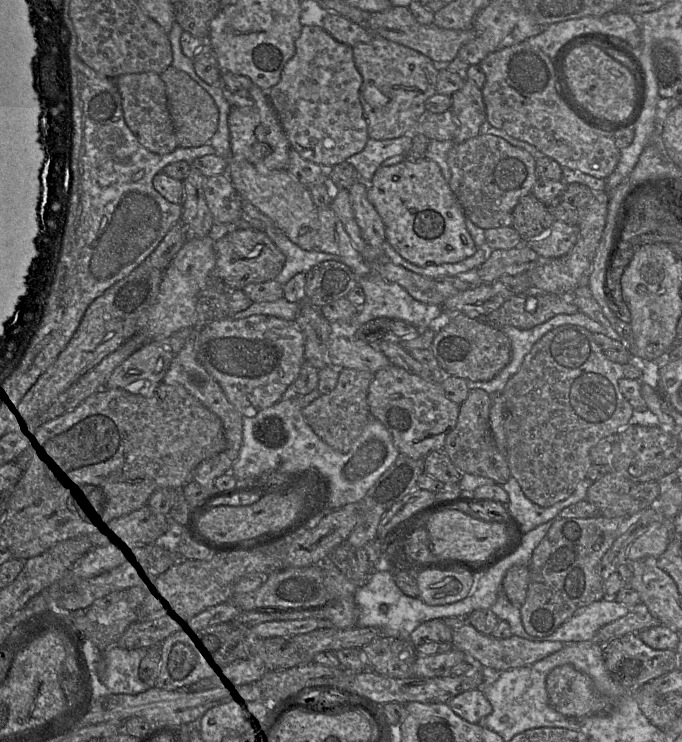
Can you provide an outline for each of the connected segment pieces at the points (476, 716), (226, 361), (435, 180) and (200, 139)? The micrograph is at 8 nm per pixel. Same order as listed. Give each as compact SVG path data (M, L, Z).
M479 689L460 693L447 704L455 714L470 723L478 723L481 718L492 712L492 705Z
M252 315L204 324L196 331L198 359L243 417L254 417L282 399L305 361L305 337L294 321Z
M427 158L379 167L367 185L367 198L381 217L386 241L410 263L425 267L457 263L478 249L466 228L466 215L440 167Z
M173 65L164 70L160 77L165 84L168 109L178 146L193 148L209 143L218 129L219 120L218 107L213 98L186 72Z

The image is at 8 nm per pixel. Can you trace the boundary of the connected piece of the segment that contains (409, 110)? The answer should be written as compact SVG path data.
M383 38L356 44L353 57L362 76L360 101L369 138L388 140L412 134L427 113L426 100L437 93L440 65L413 49Z

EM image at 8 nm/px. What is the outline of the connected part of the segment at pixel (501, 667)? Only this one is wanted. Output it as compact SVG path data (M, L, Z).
M448 617L448 618L437 618L444 619L445 624L452 630L452 645L454 648L464 652L473 663L480 665L481 667L490 667L497 671L506 671L518 667L531 666L537 661L559 651L564 647L562 642L558 641L531 641L521 638L516 635L512 635L506 639L497 639L491 635L485 635L479 632L475 627L473 627L468 621L467 617Z

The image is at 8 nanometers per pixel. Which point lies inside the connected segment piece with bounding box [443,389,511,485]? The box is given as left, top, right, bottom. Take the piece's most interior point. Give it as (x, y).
(470, 446)

